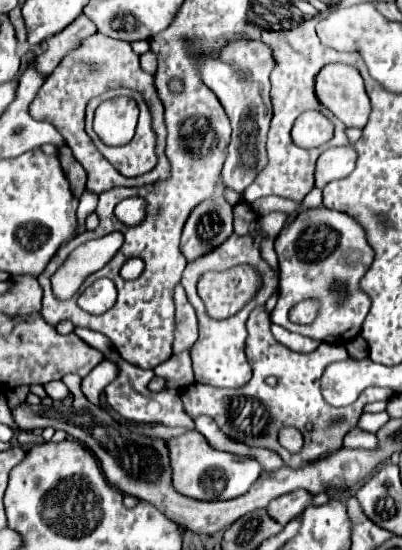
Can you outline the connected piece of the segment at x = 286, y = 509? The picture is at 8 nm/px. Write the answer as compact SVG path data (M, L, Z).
M295 490L295 492L289 492L285 496L271 500L267 510L269 510L271 518L275 518L279 524L285 526L293 518L297 518L313 502L313 498L315 496L311 496L311 492L307 492L307 490Z

